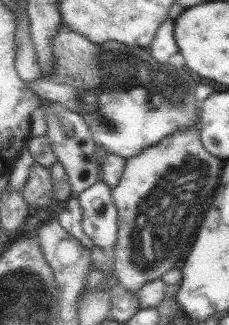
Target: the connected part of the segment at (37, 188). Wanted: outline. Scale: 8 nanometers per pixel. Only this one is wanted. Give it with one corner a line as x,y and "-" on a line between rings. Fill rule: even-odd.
35,161
21,192
29,206
46,207
55,203
50,170

